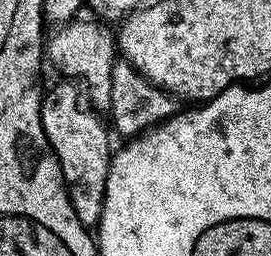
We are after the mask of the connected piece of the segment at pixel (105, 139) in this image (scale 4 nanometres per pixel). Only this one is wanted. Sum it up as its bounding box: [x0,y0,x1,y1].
[42,83,112,227]

